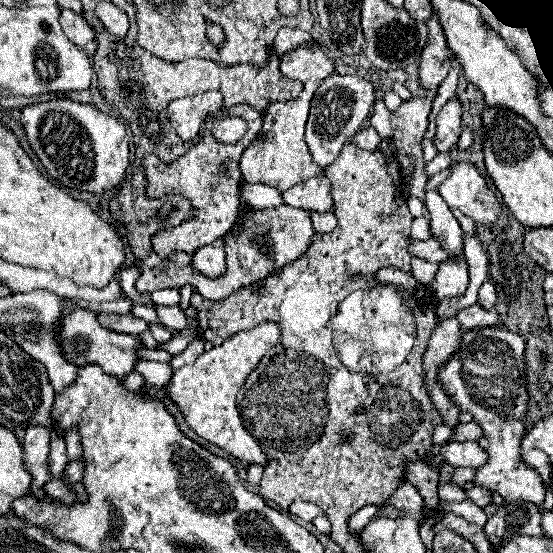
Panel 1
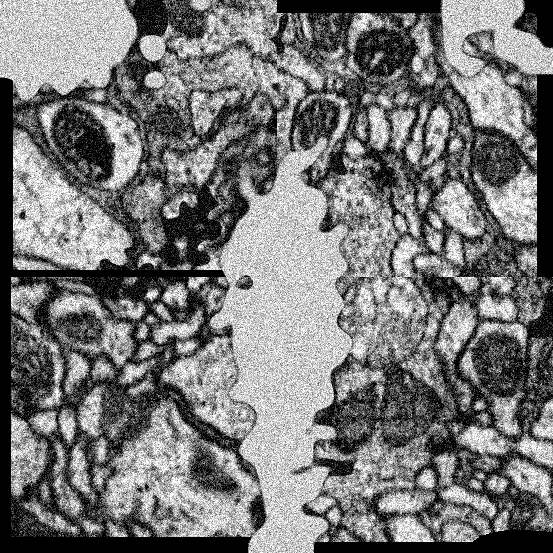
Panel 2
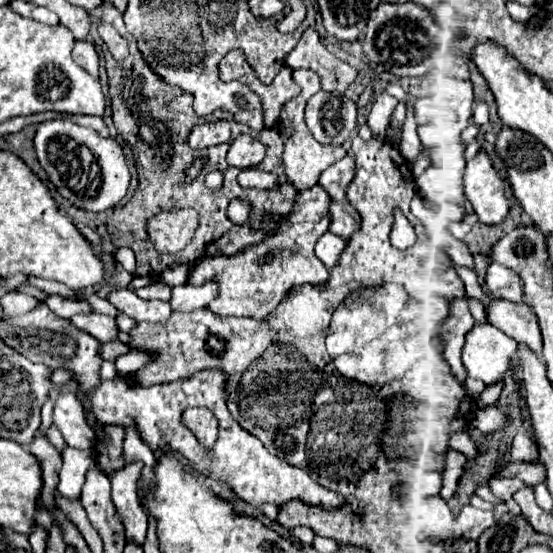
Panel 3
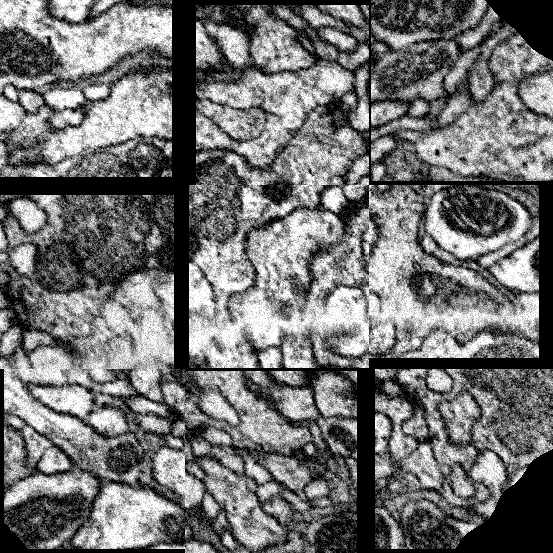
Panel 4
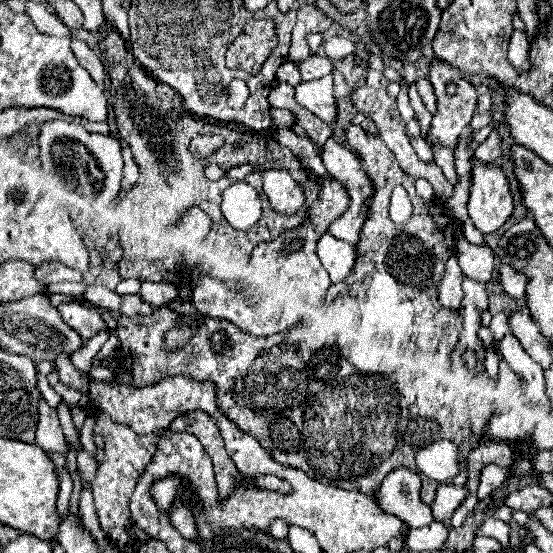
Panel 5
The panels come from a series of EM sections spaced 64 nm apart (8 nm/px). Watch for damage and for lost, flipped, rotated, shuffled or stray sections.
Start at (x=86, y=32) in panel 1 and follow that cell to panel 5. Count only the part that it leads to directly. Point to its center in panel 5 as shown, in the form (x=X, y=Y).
(x=87, y=58)

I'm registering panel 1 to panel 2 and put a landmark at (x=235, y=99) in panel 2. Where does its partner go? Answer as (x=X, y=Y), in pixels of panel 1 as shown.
(x=222, y=106)

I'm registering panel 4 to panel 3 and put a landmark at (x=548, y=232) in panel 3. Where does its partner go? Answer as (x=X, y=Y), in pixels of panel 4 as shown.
(x=113, y=484)

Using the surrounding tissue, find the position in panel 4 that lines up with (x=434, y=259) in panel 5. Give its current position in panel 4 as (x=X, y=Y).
(x=177, y=393)

